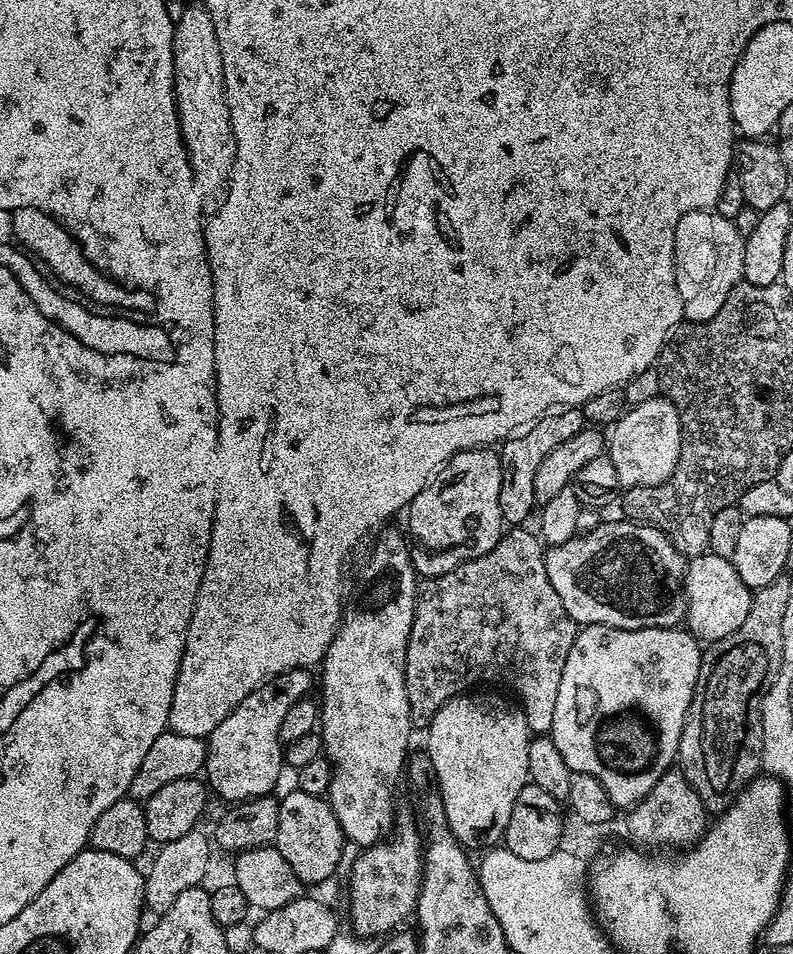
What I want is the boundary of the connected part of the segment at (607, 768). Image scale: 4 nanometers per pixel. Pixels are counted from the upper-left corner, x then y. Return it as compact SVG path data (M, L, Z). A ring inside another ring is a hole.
M585 624L579 629L574 638L574 646L570 646L570 654L566 654L566 670L562 670L562 682L558 686L558 702L554 706L554 722L550 733L554 746L558 746L558 754L566 761L566 766L571 772L590 774L602 782L608 800L617 809L631 809L638 803L677 763L678 742L682 738L682 730L686 722L686 714L690 706L690 698L694 698L694 686L698 682L700 657L702 655L701 641L697 640L691 632L683 627L675 628L646 628L646 629L616 629L614 626L600 624Z

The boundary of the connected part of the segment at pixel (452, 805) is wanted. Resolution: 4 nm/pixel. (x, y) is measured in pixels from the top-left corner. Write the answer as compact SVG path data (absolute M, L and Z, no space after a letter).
M461 694L450 698L437 710L434 718L428 721L426 725L426 731L428 731L428 749L426 749L426 755L432 764L432 774L436 777L436 786L442 798L442 806L446 810L446 822L450 826L452 833L456 835L456 841L464 845L465 849L468 850L473 850L472 848L487 850L497 847L503 841L504 831L510 822L510 810L514 810L514 802L518 799L518 794L524 789L525 784L529 783L530 733L528 723L526 722L526 714L519 703L513 702L511 699L509 699L510 701L503 700L500 696L472 695L476 694Z

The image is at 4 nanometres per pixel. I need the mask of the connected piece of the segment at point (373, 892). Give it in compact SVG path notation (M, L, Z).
M408 820L402 821L401 824L399 821L391 835L375 844L367 845L361 851L364 853L352 864L352 873L348 876L348 916L352 919L351 931L361 938L387 937L395 933L403 925L400 923L407 916L409 919L416 911L424 873L424 844L421 829L415 823L413 824Z

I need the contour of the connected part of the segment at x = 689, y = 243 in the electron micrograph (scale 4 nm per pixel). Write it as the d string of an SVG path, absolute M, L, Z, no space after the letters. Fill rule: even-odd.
M714 210L687 212L682 214L682 218L678 218L678 226L674 230L674 258L676 285L682 298L685 321L701 324L714 318L714 314L722 310L722 302L726 302L730 290L734 290L734 286L741 283L744 274L744 236L735 228L736 226L733 221L719 216Z

